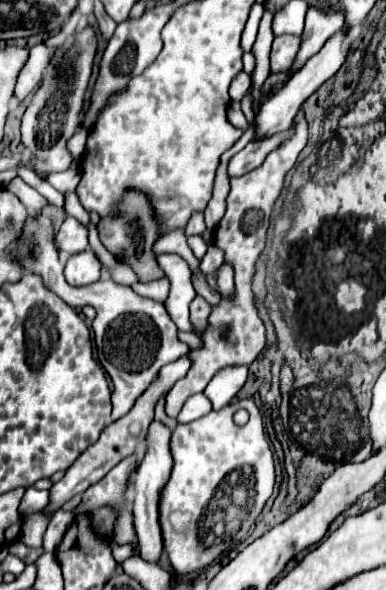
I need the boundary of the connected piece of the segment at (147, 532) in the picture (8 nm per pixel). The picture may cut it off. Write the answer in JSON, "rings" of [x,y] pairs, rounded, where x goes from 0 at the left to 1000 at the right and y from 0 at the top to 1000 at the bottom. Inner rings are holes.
{"rings":[[[396,712],[381,732],[381,759],[370,769],[370,780],[360,786],[360,797],[345,810],[345,875],[350,875],[350,902],[360,915],[360,942],[381,953],[412,956],[417,939],[422,939],[422,915],[417,915],[417,895],[412,895],[412,875],[407,875],[407,851],[412,851],[412,834],[427,824],[427,814],[438,814],[448,776],[438,769],[438,742],[443,729],[412,715]]]}

